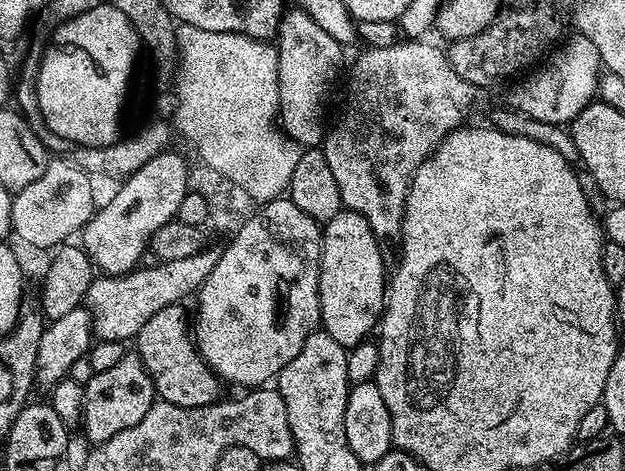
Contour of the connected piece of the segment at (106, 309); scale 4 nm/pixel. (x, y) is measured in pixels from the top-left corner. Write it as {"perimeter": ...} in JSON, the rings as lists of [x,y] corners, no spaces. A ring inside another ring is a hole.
{"perimeter":[[[207,245],[202,251],[191,257],[157,261],[152,264],[154,267],[141,265],[128,271],[126,275],[102,274],[100,277],[94,278],[93,283],[87,289],[87,297],[84,302],[84,306],[89,309],[89,315],[93,318],[94,336],[98,340],[106,339],[116,343],[136,340],[139,329],[143,329],[143,325],[147,325],[149,318],[155,317],[155,313],[159,313],[159,309],[167,309],[167,305],[181,303],[185,301],[188,295],[189,298],[196,296],[197,290],[203,285],[203,281],[207,281],[207,277],[211,277],[211,269],[215,269],[215,265],[219,265],[221,253],[222,248],[220,246]]]}

